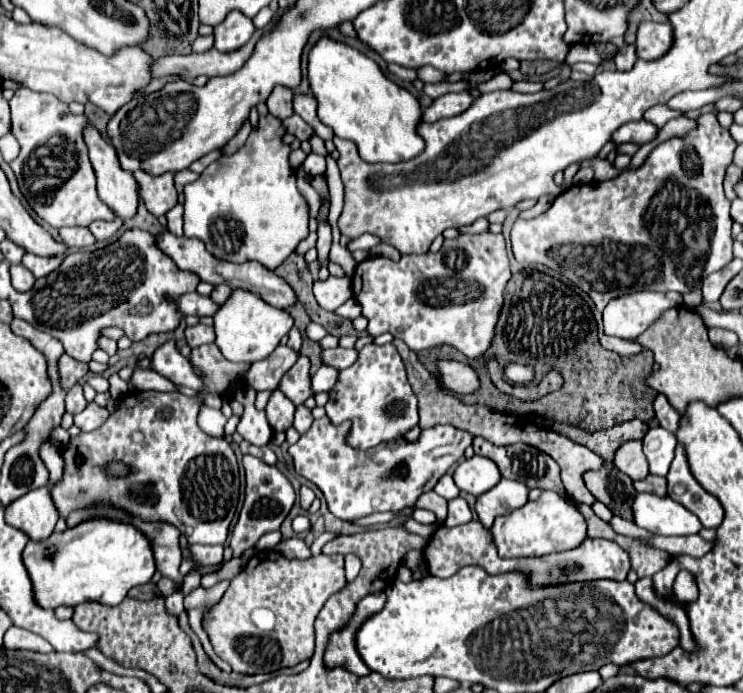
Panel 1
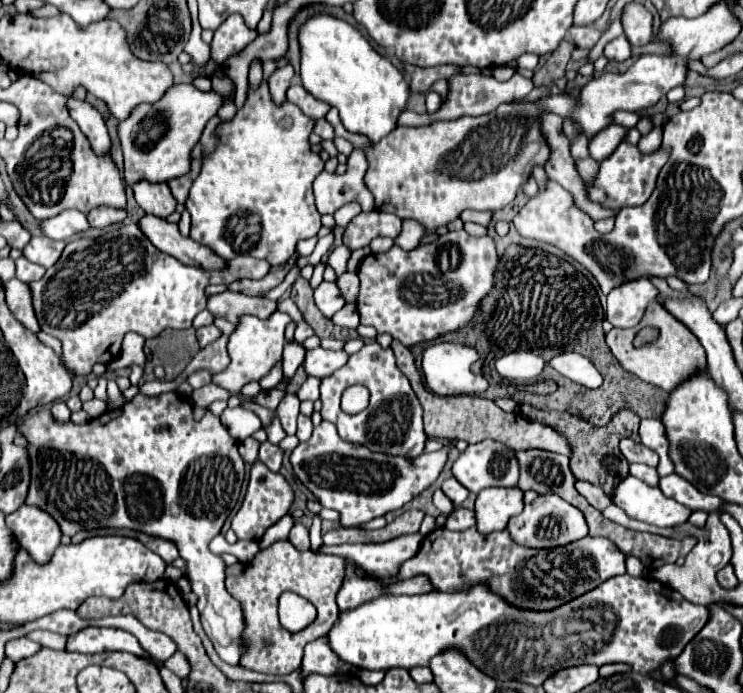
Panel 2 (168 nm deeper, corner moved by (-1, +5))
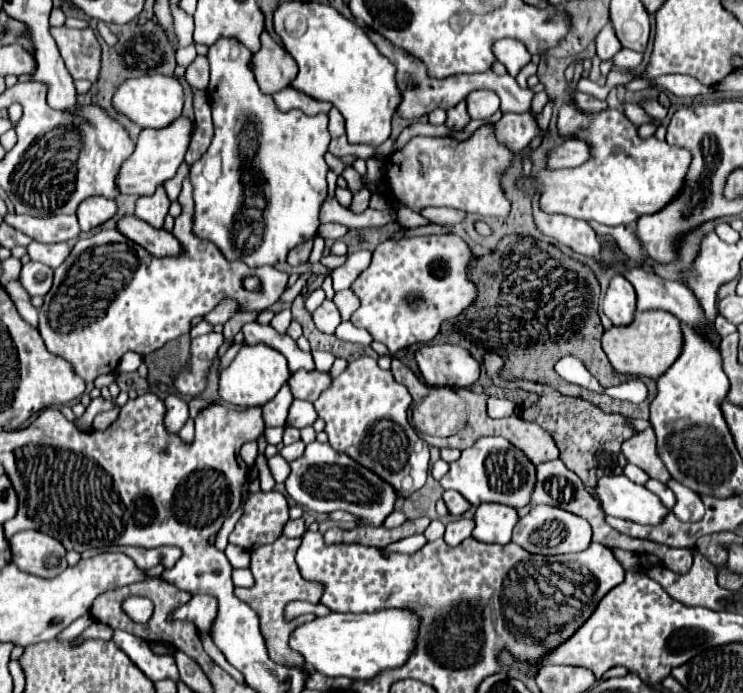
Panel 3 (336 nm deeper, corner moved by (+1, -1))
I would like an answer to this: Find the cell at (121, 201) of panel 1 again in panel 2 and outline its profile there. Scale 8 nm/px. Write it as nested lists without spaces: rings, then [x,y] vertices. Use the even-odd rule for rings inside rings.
[[[66,95],[66,99],[68,99],[66,107],[70,111],[70,117],[80,125],[82,133],[92,143],[92,149],[98,155],[108,153],[110,151],[110,137],[108,137],[108,129],[106,129],[102,115],[88,101],[80,101],[74,95]]]

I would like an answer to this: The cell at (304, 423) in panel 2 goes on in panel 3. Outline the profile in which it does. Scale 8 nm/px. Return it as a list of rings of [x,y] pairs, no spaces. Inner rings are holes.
[[[300,439],[300,441],[292,443],[292,445],[284,445],[284,449],[280,453],[282,453],[282,457],[286,461],[294,461],[294,457],[300,457],[302,455],[302,449],[304,449],[304,441]]]

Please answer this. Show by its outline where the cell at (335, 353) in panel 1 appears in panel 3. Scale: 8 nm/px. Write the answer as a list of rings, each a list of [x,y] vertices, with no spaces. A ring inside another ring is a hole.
[[[298,369],[292,377],[290,377],[290,389],[292,395],[296,399],[306,399],[306,401],[316,401],[320,397],[320,393],[324,389],[330,387],[332,383],[332,375],[330,371],[306,371],[306,369]]]

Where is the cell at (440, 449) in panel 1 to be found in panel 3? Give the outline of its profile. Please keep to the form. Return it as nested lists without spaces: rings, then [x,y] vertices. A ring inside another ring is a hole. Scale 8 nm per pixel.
[[[308,443],[306,451],[294,459],[290,467],[292,473],[286,479],[286,491],[298,505],[318,513],[330,513],[338,509],[348,511],[358,519],[360,527],[380,527],[384,519],[394,511],[394,505],[398,501],[398,491],[388,481],[384,481],[372,469],[352,461],[352,457],[346,453],[332,449],[328,443]]]

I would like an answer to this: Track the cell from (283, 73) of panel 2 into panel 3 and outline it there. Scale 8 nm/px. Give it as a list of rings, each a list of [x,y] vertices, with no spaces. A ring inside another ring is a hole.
[[[264,31],[260,39],[262,47],[252,57],[252,69],[260,85],[260,91],[266,95],[274,95],[292,83],[292,79],[298,73],[298,67],[292,61],[292,57],[286,53],[286,49],[282,49],[268,35],[268,31]]]

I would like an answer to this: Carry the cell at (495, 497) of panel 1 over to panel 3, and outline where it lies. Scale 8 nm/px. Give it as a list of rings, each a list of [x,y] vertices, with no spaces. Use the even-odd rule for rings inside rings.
[[[482,503],[476,509],[474,521],[474,539],[482,543],[508,543],[512,527],[518,521],[518,513],[514,507],[502,503]]]

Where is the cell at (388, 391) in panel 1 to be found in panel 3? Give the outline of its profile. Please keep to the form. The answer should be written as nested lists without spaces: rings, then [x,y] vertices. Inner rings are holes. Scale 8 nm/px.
[[[362,355],[356,361],[348,363],[348,367],[332,381],[330,389],[326,389],[314,401],[314,407],[316,407],[318,417],[326,421],[324,431],[334,449],[350,455],[354,461],[358,461],[360,465],[364,465],[368,469],[376,469],[376,473],[382,479],[390,481],[394,485],[394,489],[398,489],[400,497],[408,497],[410,493],[414,493],[416,489],[420,489],[426,483],[428,461],[430,461],[426,441],[422,441],[418,437],[416,429],[408,421],[410,403],[412,403],[412,397],[410,397],[408,389],[404,385],[400,385],[390,371],[380,369],[376,359]]]

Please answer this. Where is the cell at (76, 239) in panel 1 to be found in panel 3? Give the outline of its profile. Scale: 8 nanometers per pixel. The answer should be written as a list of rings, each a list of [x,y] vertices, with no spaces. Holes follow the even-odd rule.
[[[6,215],[4,221],[14,225],[14,229],[32,237],[40,243],[60,243],[80,235],[80,225],[74,215],[56,215],[56,217],[24,217],[24,215]]]

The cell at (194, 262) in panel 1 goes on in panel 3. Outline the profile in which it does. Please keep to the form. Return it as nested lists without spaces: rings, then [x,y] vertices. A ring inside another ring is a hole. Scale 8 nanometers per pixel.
[[[124,217],[118,221],[118,231],[142,245],[154,257],[174,257],[182,253],[180,241],[164,229],[154,229],[150,223],[142,223],[138,217]]]

